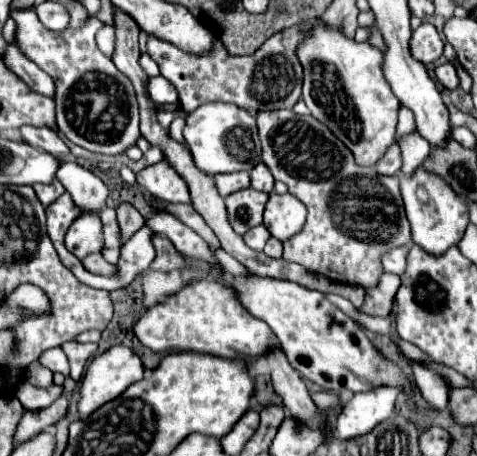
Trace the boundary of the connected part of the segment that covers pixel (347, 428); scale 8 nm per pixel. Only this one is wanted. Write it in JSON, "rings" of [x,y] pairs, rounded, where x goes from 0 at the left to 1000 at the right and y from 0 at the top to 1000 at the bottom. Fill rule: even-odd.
{"rings":[[[797,849],[771,862],[746,862],[709,910],[704,954],[709,963],[742,963],[776,950],[792,928],[809,923],[826,906],[826,879],[839,857],[826,849]]]}

